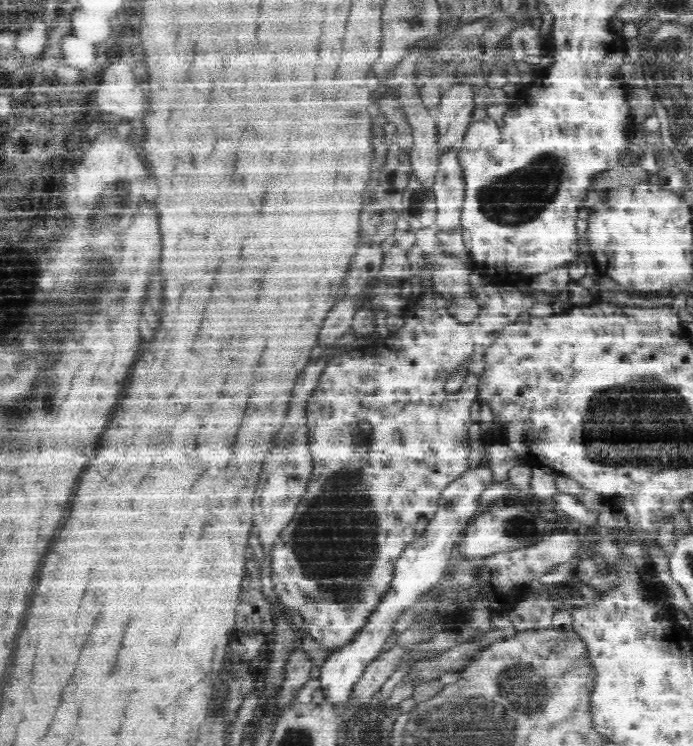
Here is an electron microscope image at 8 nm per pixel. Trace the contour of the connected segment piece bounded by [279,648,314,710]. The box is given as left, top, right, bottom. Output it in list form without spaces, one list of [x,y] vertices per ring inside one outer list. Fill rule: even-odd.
[[[297,648],[288,659],[283,689],[279,696],[279,708],[282,710],[287,707],[286,704],[292,698],[292,694],[294,694],[295,699],[296,692],[309,680],[310,668],[314,662],[312,660],[313,653],[310,652],[310,649]]]

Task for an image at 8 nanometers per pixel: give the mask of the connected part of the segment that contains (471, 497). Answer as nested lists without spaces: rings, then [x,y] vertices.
[[[479,465],[477,468],[466,468],[466,471],[455,480],[440,495],[436,512],[424,526],[424,530],[417,538],[408,544],[402,554],[396,558],[392,580],[388,582],[386,592],[380,596],[376,606],[370,610],[364,625],[360,625],[358,632],[348,638],[344,644],[332,648],[321,666],[321,690],[330,702],[342,702],[348,698],[352,686],[360,680],[362,672],[377,654],[384,648],[386,638],[394,631],[402,612],[412,608],[426,592],[440,583],[447,572],[448,559],[454,558],[454,550],[466,524],[479,512],[478,505],[482,493],[493,482],[494,471],[491,465]]]

